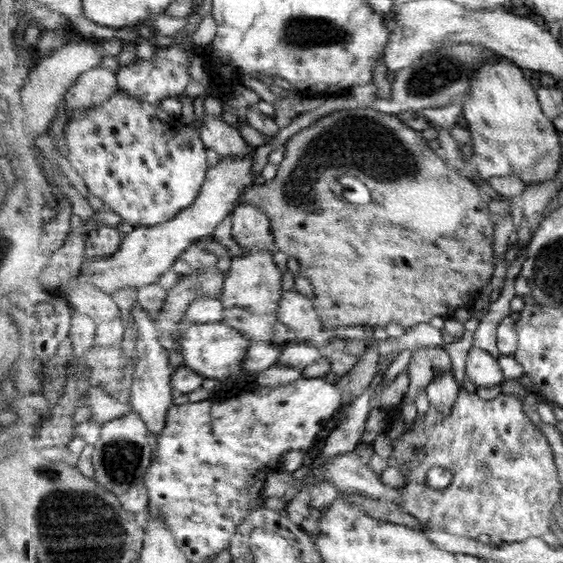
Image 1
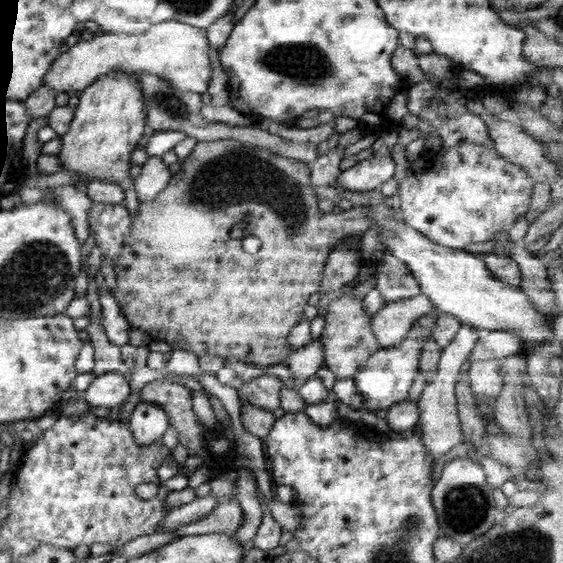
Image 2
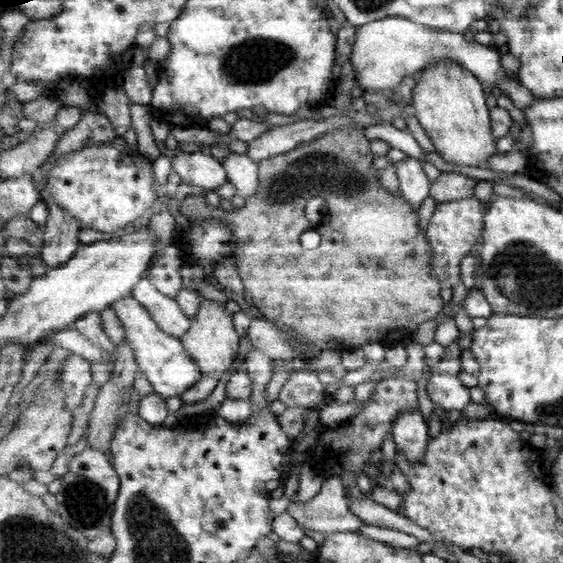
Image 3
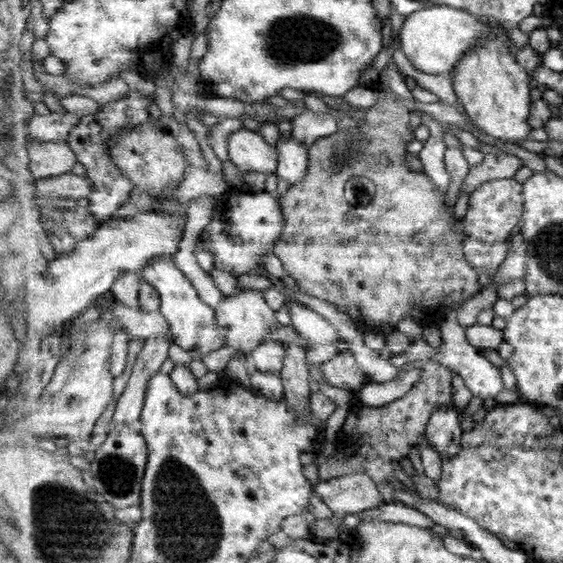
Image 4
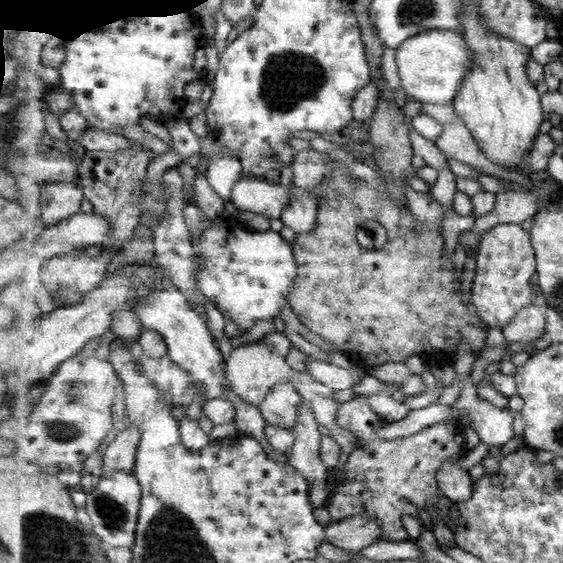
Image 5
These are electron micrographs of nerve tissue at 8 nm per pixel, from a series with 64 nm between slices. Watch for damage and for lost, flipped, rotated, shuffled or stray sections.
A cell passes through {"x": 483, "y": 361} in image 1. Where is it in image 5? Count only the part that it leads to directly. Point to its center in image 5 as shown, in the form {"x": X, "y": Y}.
{"x": 495, "y": 426}

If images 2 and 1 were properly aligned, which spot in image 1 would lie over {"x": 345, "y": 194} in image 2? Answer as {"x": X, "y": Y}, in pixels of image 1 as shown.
{"x": 251, "y": 166}

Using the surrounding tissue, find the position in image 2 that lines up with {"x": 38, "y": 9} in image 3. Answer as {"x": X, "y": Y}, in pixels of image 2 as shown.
{"x": 528, "y": 21}

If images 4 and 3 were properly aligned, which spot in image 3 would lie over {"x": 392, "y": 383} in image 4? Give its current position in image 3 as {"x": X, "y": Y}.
{"x": 355, "y": 400}

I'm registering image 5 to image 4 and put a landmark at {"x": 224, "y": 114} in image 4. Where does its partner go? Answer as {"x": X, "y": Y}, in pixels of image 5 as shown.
{"x": 227, "y": 157}

